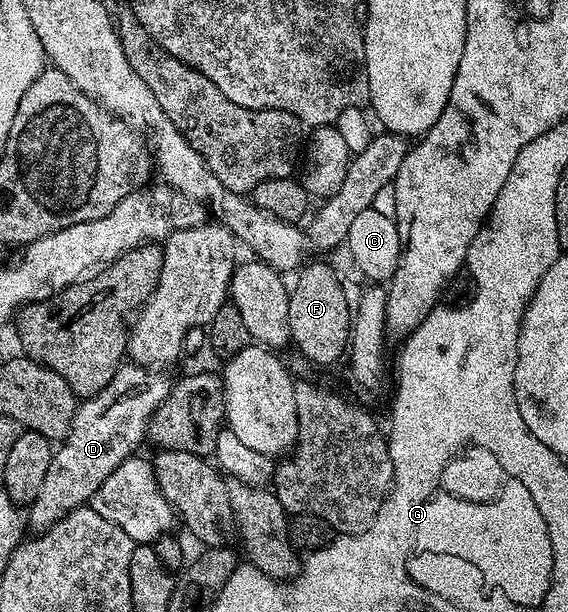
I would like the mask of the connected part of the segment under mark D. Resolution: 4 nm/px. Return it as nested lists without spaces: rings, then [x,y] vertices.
[[[123,364],[111,376],[111,384],[78,405],[69,435],[53,451],[53,459],[33,502],[27,506],[27,526],[33,532],[49,530],[71,510],[78,510],[92,499],[93,493],[107,480],[123,460],[134,457],[147,438],[149,421],[169,395],[171,378],[161,368]]]

